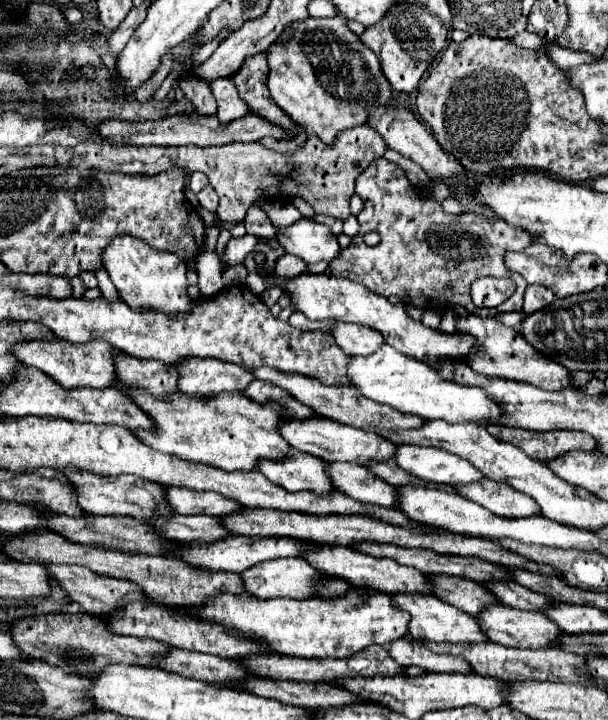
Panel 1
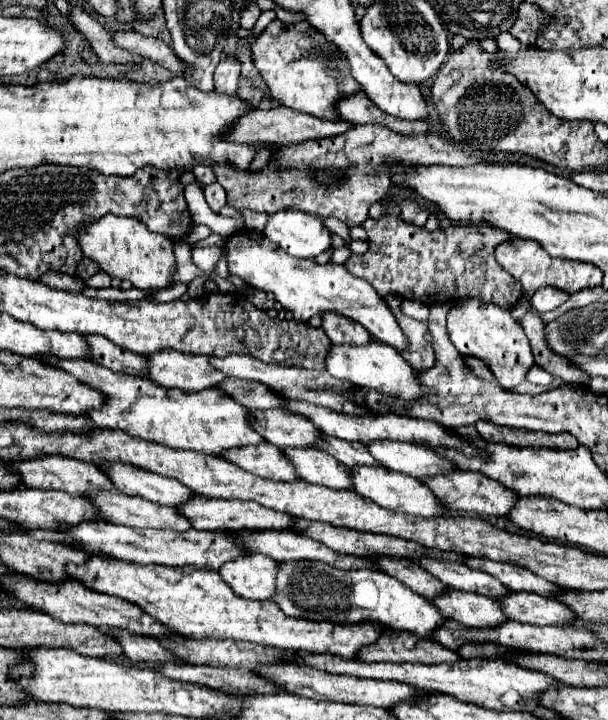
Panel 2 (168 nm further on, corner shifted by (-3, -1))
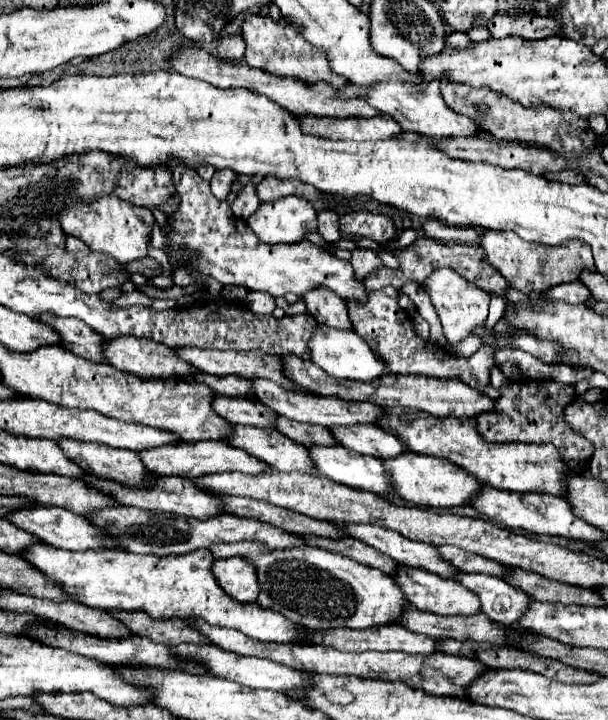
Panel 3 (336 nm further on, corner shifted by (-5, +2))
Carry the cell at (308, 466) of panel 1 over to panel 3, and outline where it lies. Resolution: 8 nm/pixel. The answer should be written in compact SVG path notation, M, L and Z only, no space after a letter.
M198 441L192 445L162 445L162 447L154 447L154 449L144 449L140 451L140 461L144 463L146 469L150 469L150 473L156 475L180 475L186 479L198 479L204 475L214 475L214 473L248 473L248 475L258 475L266 469L264 461L258 461L256 457L250 457L246 451L236 449L232 445L228 445L226 441Z

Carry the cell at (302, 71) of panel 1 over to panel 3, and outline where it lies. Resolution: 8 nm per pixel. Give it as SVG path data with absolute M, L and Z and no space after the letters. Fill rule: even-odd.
M246 15L244 27L242 27L242 37L246 41L246 53L244 53L246 63L250 67L264 69L264 71L278 75L278 77L300 77L308 83L316 83L322 79L322 81L330 83L334 89L344 87L346 79L336 75L330 69L326 53L308 45L308 41L304 41L304 37L300 33L290 35L288 25L290 23L286 23L286 21L274 23L272 19L262 19L262 15ZM262 21L264 21L264 27L262 27Z

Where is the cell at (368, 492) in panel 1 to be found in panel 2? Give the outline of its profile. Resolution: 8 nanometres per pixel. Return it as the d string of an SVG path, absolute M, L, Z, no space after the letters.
M286 448L284 452L290 462L296 466L296 472L302 480L312 482L312 484L322 484L328 488L342 488L342 490L354 490L350 488L350 468L340 464L334 456L330 456L324 450L316 450L316 448Z

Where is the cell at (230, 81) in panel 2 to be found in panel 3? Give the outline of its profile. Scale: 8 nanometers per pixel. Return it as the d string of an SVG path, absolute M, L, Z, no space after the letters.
M226 35L218 43L218 57L222 61L238 61L244 55L244 39L242 35Z

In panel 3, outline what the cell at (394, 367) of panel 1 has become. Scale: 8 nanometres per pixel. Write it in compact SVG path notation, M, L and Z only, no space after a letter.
M316 325L312 337L308 341L310 361L322 367L328 375L338 379L356 379L356 381L374 381L386 373L384 363L372 353L368 343L356 335L352 329L324 329L324 325Z

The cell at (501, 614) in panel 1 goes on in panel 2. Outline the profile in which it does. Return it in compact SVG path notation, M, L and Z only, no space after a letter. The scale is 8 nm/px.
M452 590L446 596L440 596L434 600L434 606L450 620L468 628L494 628L508 620L496 600L462 590Z

